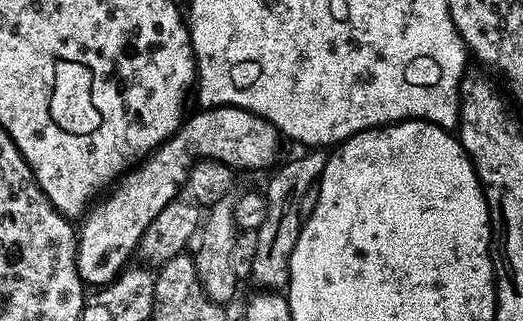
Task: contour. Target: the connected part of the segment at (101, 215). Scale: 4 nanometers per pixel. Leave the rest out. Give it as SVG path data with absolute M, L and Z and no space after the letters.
M208 106L195 109L195 111L194 115L191 113L183 121L182 127L167 142L161 142L152 153L142 159L139 165L127 170L113 186L109 187L108 192L103 193L87 209L76 230L78 235L78 271L87 287L109 286L122 273L124 267L131 261L131 259L129 260L130 254L132 258L132 255L137 251L138 241L144 236L148 224L152 224L152 220L156 220L156 216L160 216L160 212L169 202L175 201L179 197L178 186L179 190L185 187L186 178L190 175L190 170L194 167L195 162L209 160L222 162L231 168L239 168L238 166L240 166L254 170L257 166L271 165L270 167L273 167L279 161L278 142L280 143L280 135L278 129L267 118L262 118L259 114L253 114L244 108L236 108L235 106Z

